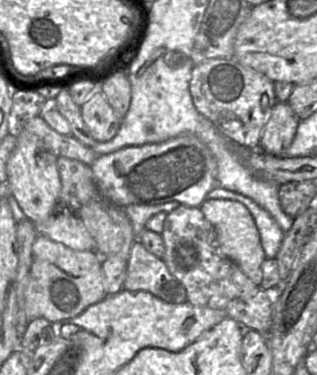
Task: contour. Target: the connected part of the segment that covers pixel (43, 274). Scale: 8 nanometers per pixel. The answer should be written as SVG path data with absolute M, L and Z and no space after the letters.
M38 234L32 246L32 265L24 292L24 309L29 321L44 317L53 323L73 318L107 296L102 258L97 252L74 250L44 234Z

